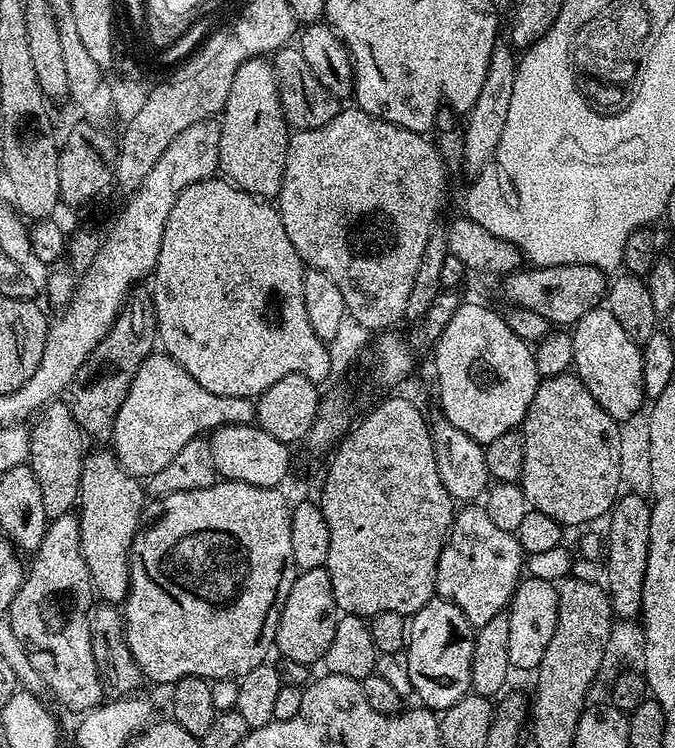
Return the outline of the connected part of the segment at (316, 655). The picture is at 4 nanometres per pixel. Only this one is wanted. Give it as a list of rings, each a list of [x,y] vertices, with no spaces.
[[[327,567],[300,572],[294,586],[290,586],[286,606],[282,606],[276,631],[275,651],[291,661],[302,662],[309,666],[319,665],[326,650],[330,650],[330,642],[334,642],[334,630],[340,618],[341,613],[336,606],[334,586],[330,582]]]

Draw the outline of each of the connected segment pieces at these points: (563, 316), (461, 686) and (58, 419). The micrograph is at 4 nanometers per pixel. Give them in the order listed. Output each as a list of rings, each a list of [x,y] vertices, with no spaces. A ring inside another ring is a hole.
[[[585,264],[524,266],[503,277],[502,284],[509,305],[534,310],[534,314],[542,314],[552,326],[574,326],[582,314],[590,314],[590,310],[605,303],[610,280],[604,276],[605,269]]]
[[[434,598],[410,617],[406,655],[410,666],[410,686],[423,707],[443,714],[468,695],[472,688],[471,666],[476,646],[471,622],[449,600]]]
[[[57,398],[39,411],[36,425],[31,425],[29,438],[30,463],[38,486],[42,486],[42,506],[46,506],[49,521],[56,522],[59,516],[77,507],[80,498],[80,479],[86,455],[86,437],[78,422],[74,422],[71,407]]]

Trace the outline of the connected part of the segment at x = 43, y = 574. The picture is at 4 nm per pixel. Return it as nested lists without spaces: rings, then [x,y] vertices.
[[[45,546],[38,549],[31,560],[32,565],[30,563],[27,565],[24,581],[18,594],[14,594],[14,602],[7,610],[6,619],[14,634],[28,650],[29,660],[34,670],[41,676],[47,690],[49,688],[66,707],[73,708],[77,714],[90,712],[93,708],[100,707],[105,699],[104,692],[106,693],[106,685],[100,680],[90,642],[90,622],[94,607],[90,570],[78,546],[72,548]]]

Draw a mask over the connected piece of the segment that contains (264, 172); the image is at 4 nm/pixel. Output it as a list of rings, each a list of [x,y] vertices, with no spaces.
[[[256,56],[234,70],[228,101],[218,120],[220,126],[219,171],[229,184],[251,196],[276,198],[280,195],[286,170],[290,125],[280,105],[280,82],[272,69],[271,59]]]

